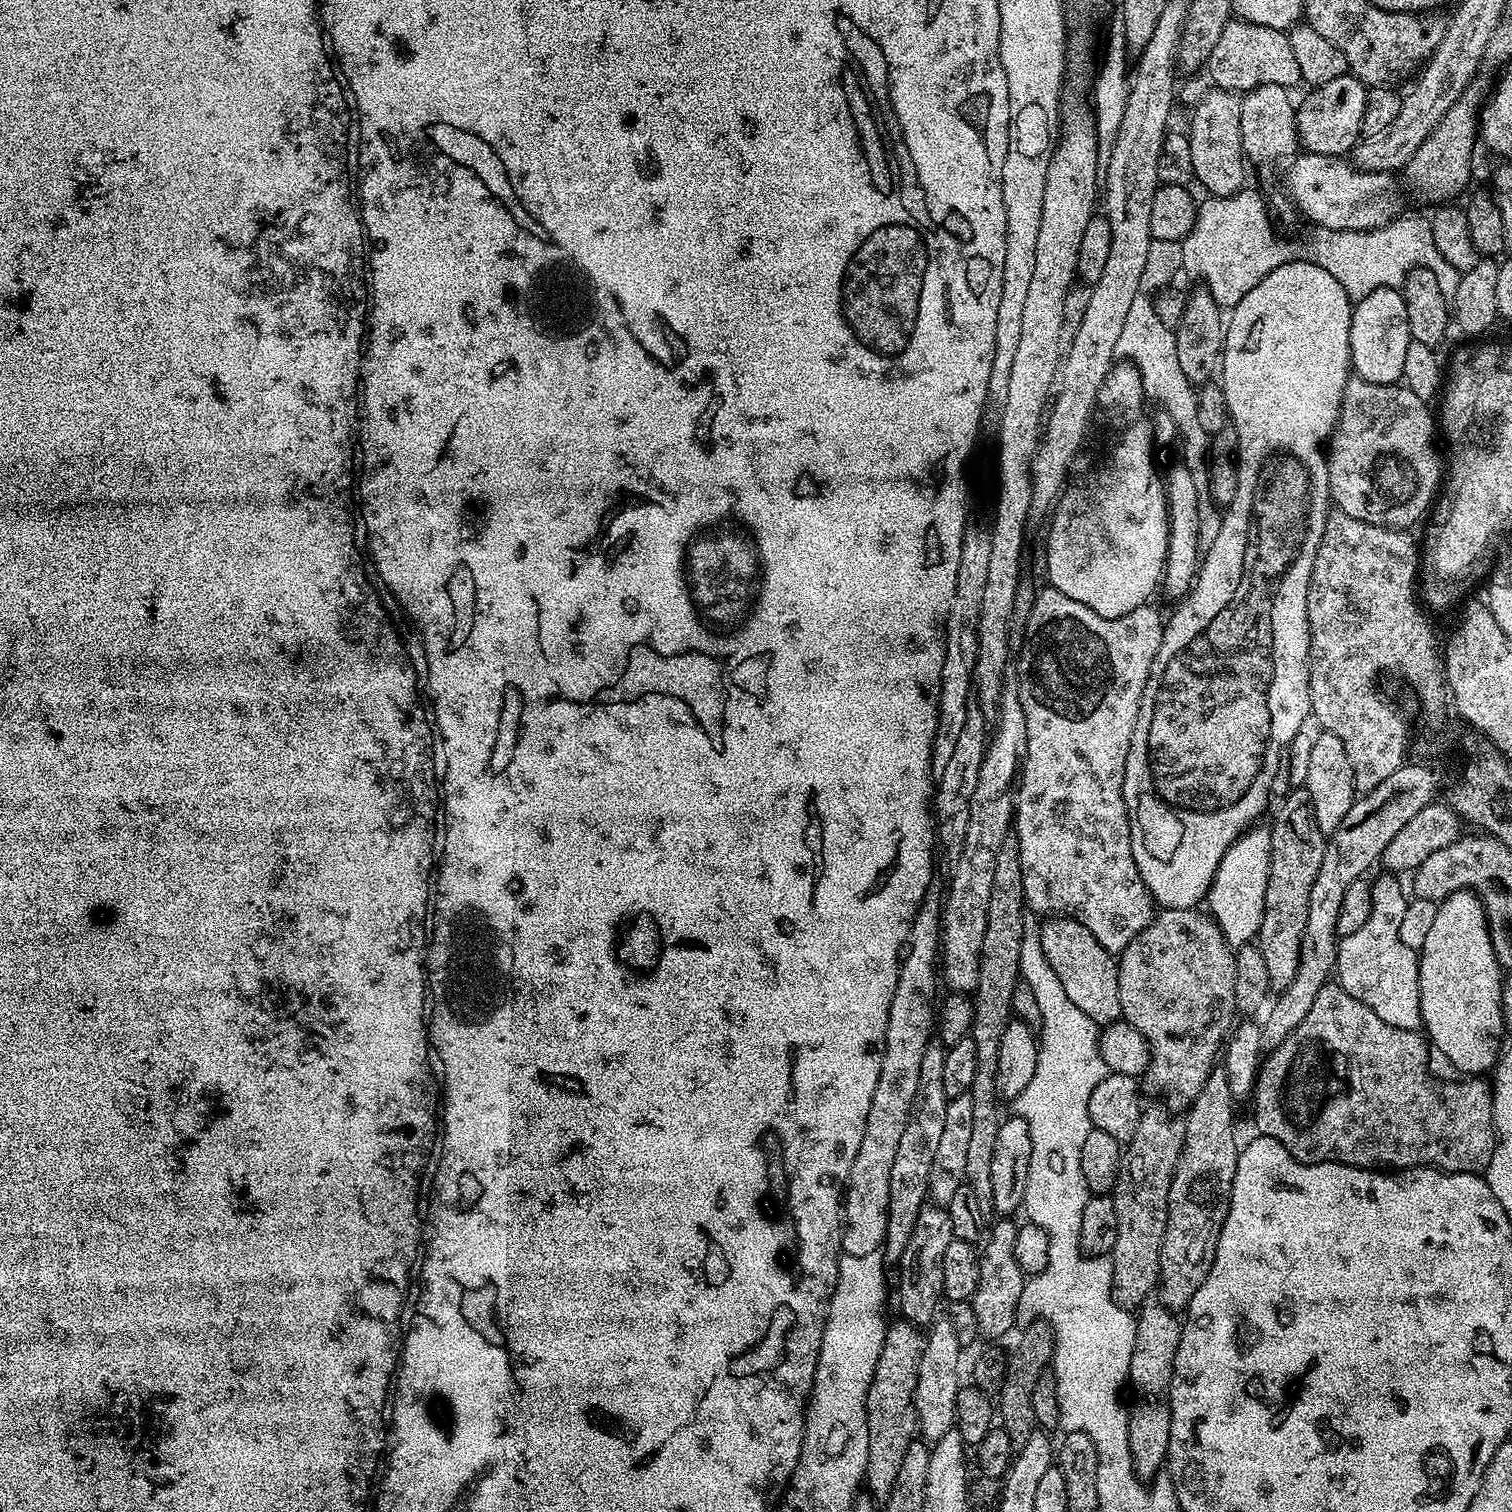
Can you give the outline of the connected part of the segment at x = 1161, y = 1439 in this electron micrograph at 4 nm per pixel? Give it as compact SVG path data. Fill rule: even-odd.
M1149 1298L1135 1313L1136 1333L1134 1354L1130 1354L1130 1370L1127 1383L1132 1388L1132 1404L1127 1405L1130 1454L1136 1475L1145 1482L1151 1482L1161 1475L1168 1458L1170 1442L1170 1418L1168 1388L1172 1384L1174 1354L1178 1354L1181 1321L1177 1313L1168 1309L1159 1299Z

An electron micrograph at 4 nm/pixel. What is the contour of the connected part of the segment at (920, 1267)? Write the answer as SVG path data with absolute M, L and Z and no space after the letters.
M925 1203L914 1222L914 1230L910 1230L910 1242L906 1242L906 1250L902 1250L900 1255L900 1281L894 1284L894 1296L900 1299L899 1315L909 1324L928 1326L937 1315L936 1307L939 1304L941 1307L944 1295L942 1258L946 1254L946 1246L950 1246L953 1238L952 1223L947 1211L936 1203Z

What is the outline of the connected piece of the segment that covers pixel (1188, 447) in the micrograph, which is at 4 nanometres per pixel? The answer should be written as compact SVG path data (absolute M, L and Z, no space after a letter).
M1152 239L1149 247L1149 253L1146 254L1145 269L1142 270L1141 281L1139 283L1140 292L1134 296L1133 304L1130 305L1129 313L1126 314L1125 325L1122 326L1121 337L1118 338L1118 343L1115 347L1115 354L1117 359L1128 361L1135 365L1140 372L1140 377L1143 380L1143 390L1147 399L1152 399L1160 402L1163 406L1161 408L1165 415L1168 415L1174 422L1179 439L1182 438L1182 456L1180 462L1186 466L1186 470L1190 473L1190 478L1193 479L1194 490L1198 494L1202 493L1203 488L1209 486L1209 453L1211 447L1212 437L1203 429L1199 423L1198 406L1199 391L1197 387L1186 378L1186 374L1182 371L1179 363L1177 347L1176 347L1176 333L1175 331L1163 325L1159 321L1157 311L1154 310L1152 295L1169 287L1172 278L1183 269L1182 258L1182 243L1179 240L1172 239Z

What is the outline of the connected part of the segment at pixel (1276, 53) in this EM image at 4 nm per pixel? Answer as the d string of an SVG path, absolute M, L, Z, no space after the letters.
M1236 18L1229 20L1219 35L1206 65L1207 72L1215 87L1237 94L1267 84L1291 89L1292 84L1301 83L1298 61L1294 58L1294 50L1290 50L1288 32L1279 32L1270 26L1246 24Z

